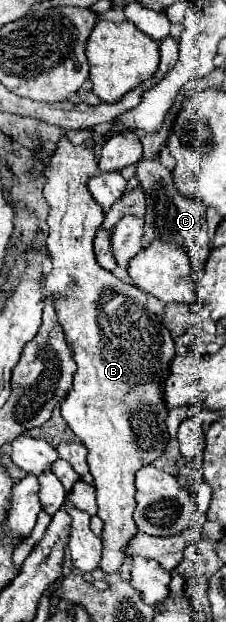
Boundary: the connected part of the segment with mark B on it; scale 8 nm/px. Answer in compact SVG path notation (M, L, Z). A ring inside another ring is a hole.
M66 135L60 137L58 149L50 159L50 167L46 171L46 187L44 197L50 205L48 225L50 235L46 247L52 255L52 273L46 277L44 289L46 295L56 297L56 313L58 321L64 327L66 339L74 349L74 361L78 371L74 373L74 385L62 403L62 417L68 427L76 433L76 437L88 449L88 465L90 473L96 481L96 499L98 499L98 517L104 521L102 541L104 553L100 561L100 569L104 573L118 573L122 563L126 561L128 545L136 537L138 527L134 523L136 509L136 485L134 475L140 467L154 463L164 455L170 435L166 431L166 407L162 401L162 381L168 373L168 363L174 357L174 341L168 329L160 323L158 315L152 313L146 305L146 293L134 285L124 283L114 273L102 269L96 263L92 241L94 235L104 221L104 209L94 201L92 193L88 193L88 179L98 171L98 161L94 155L94 139L88 137L84 143L74 145Z

